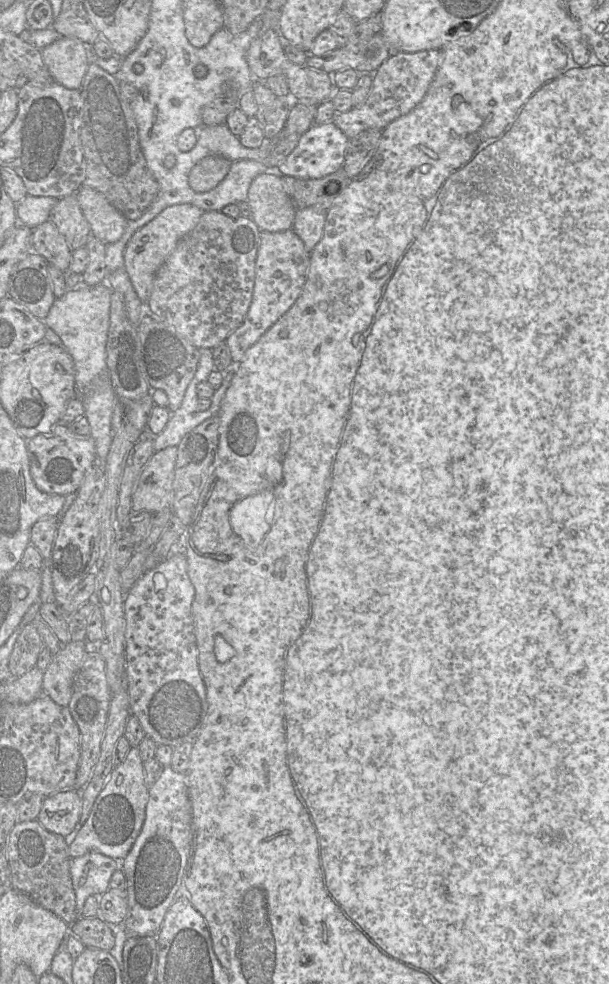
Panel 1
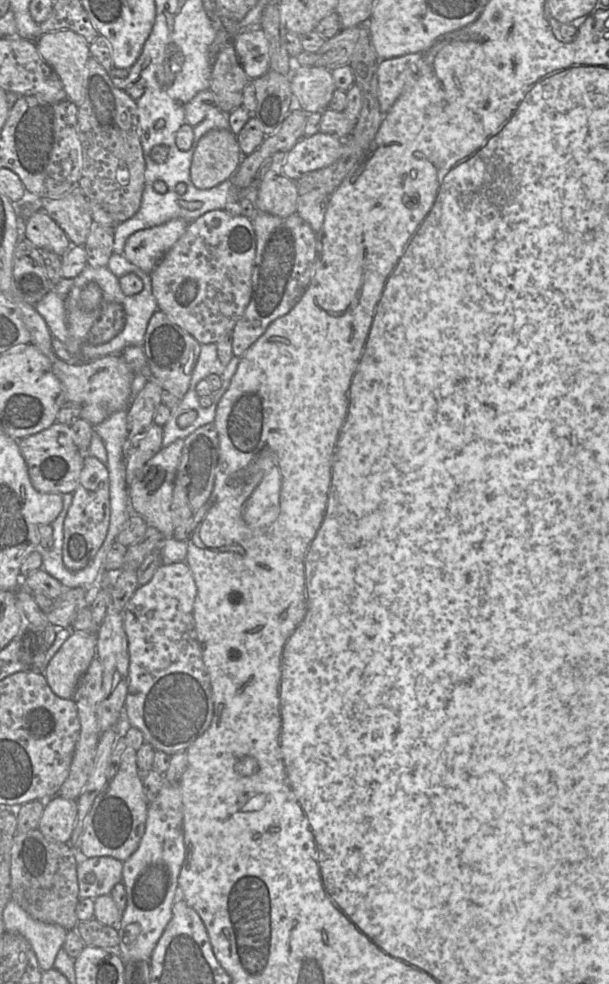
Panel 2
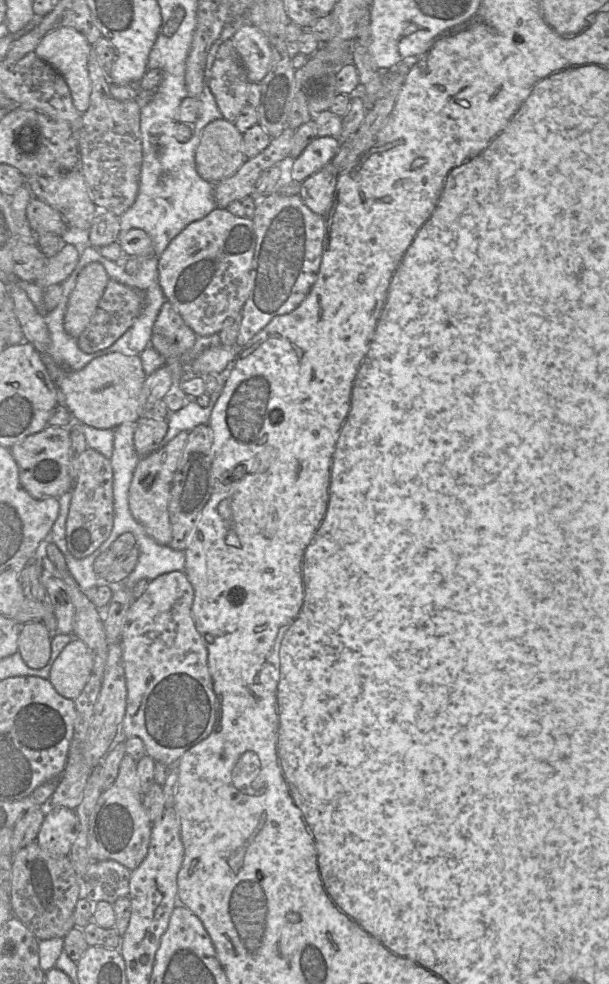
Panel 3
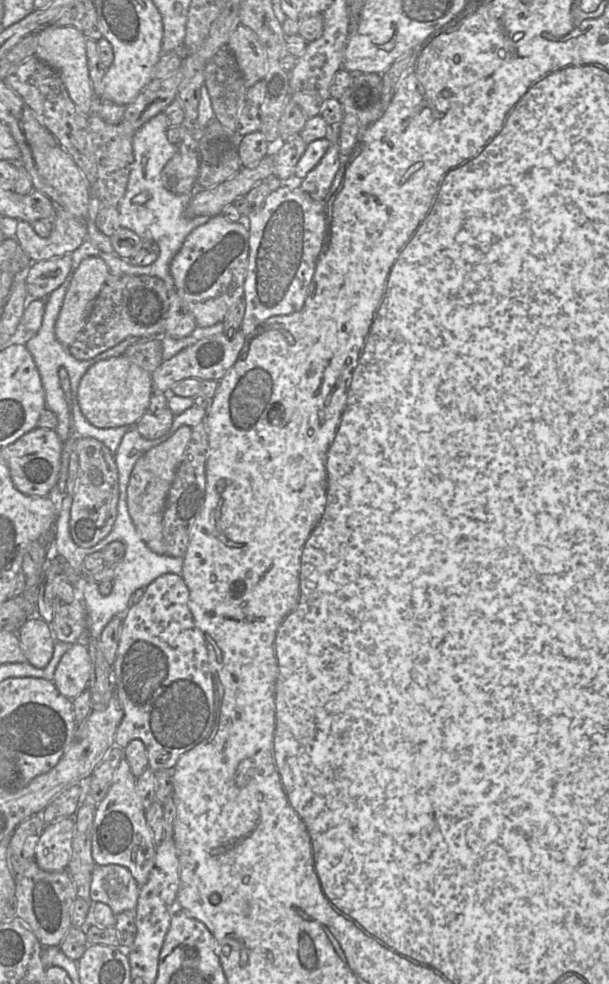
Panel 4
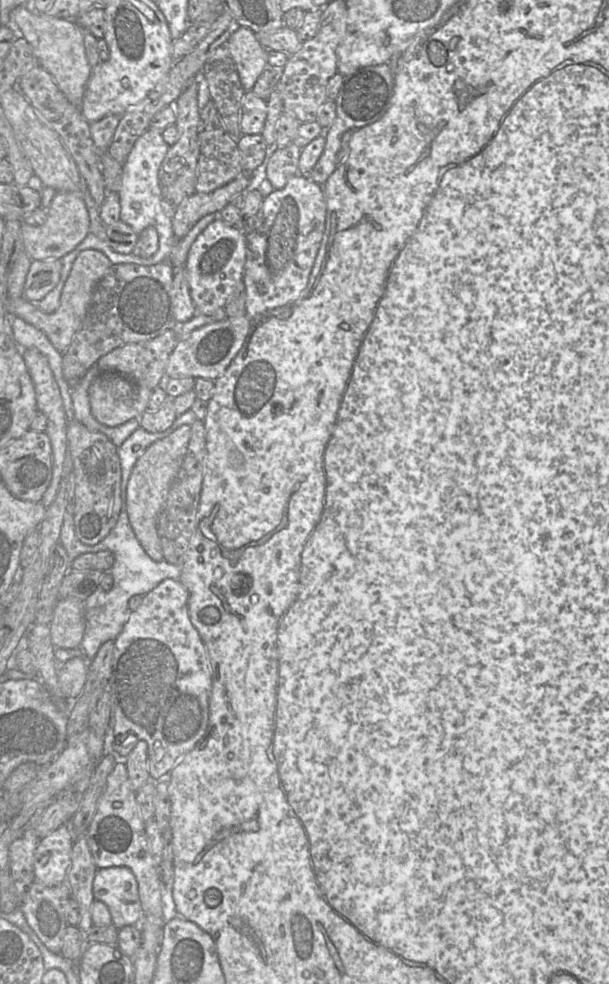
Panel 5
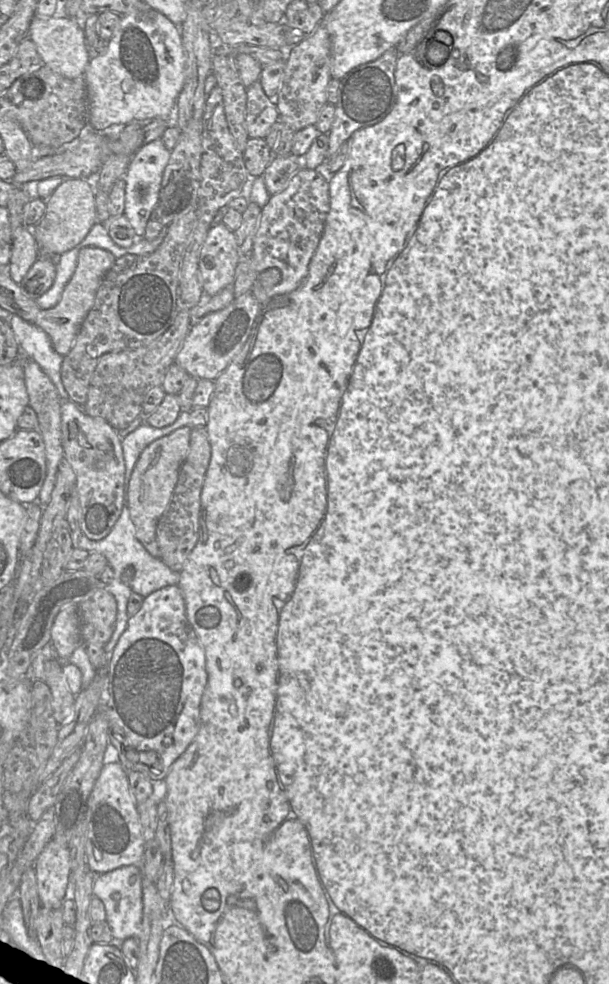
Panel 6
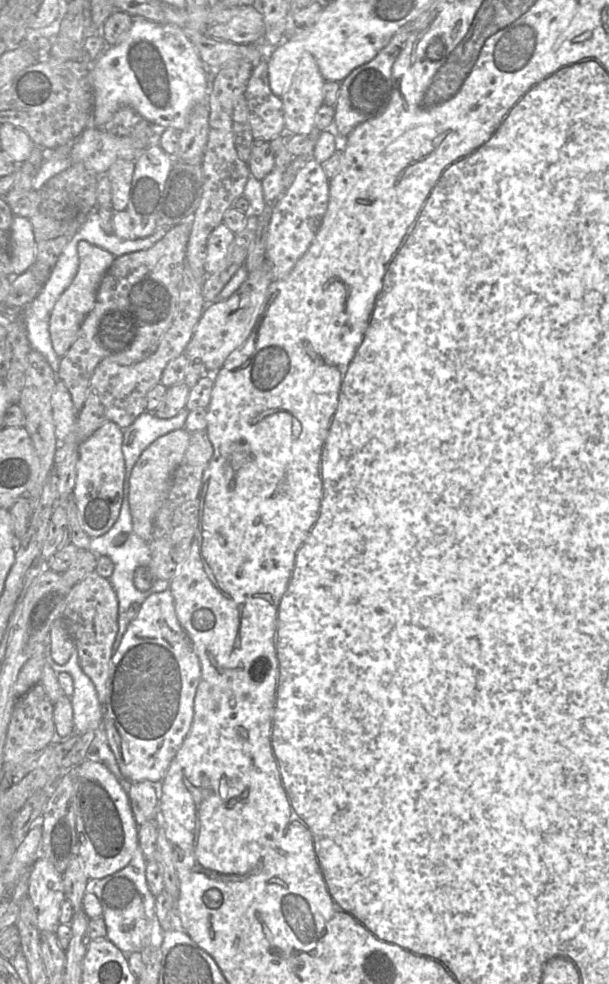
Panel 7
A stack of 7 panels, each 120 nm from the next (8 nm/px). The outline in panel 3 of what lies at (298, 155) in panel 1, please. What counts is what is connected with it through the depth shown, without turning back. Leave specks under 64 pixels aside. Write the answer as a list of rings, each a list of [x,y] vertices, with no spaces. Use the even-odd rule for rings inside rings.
[[[315,137],[303,152],[292,161],[292,179],[301,183],[328,165],[336,155],[339,145],[340,139],[337,137]]]

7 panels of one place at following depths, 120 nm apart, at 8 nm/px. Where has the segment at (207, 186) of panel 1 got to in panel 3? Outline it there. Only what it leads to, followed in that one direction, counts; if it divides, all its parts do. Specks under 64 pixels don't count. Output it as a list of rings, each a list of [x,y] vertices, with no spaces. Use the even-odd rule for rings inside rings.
[[[224,118],[207,124],[195,152],[198,175],[216,184],[232,176],[246,160],[242,151],[242,134],[234,123]]]

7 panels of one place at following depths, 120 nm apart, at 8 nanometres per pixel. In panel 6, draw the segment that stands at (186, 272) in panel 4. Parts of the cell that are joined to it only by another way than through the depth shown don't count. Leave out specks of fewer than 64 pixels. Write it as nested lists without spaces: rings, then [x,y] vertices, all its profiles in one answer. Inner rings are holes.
[[[222,222],[212,225],[199,257],[204,296],[214,296],[233,285],[241,259],[234,231]]]

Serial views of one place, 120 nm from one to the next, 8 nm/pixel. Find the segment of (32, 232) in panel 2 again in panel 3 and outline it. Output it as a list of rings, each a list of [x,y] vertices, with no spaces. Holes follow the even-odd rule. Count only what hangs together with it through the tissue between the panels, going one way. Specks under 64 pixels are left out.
[[[33,197],[26,209],[29,225],[36,235],[53,233],[58,236],[68,229],[63,217],[45,202]]]

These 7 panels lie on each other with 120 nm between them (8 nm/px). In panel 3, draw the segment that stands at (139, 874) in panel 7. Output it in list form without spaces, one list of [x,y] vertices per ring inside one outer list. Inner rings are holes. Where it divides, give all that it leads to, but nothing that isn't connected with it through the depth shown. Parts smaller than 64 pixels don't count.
[[[92,860],[80,878],[79,898],[113,904],[119,897],[128,896],[131,872],[115,860]]]

